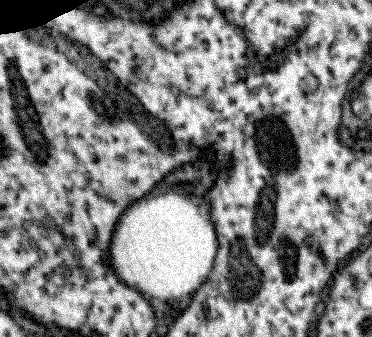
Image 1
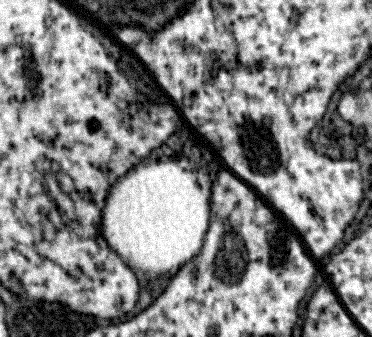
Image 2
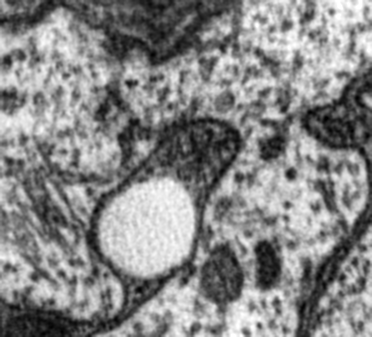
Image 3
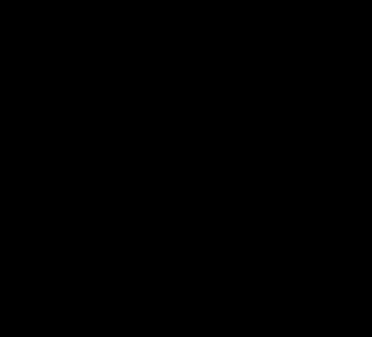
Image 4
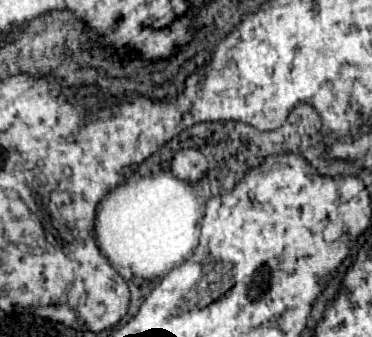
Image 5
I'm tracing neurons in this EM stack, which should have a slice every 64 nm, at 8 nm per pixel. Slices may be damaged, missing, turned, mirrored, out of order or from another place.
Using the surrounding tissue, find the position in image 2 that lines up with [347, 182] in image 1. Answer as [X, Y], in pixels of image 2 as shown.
[321, 184]

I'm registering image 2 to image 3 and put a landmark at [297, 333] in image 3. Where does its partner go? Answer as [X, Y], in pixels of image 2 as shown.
[297, 327]

